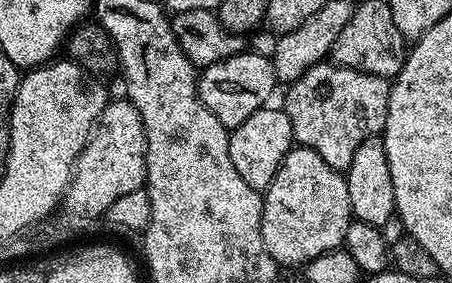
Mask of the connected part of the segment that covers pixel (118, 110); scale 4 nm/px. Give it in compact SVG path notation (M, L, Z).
M127 98L113 99L100 115L100 122L96 125L88 145L76 159L76 166L72 173L70 185L70 200L77 204L79 211L89 218L103 217L114 201L122 198L122 194L130 194L130 190L144 188L148 179L148 142L144 136L144 119L132 101Z

